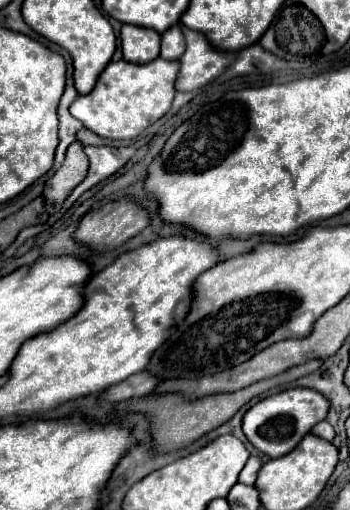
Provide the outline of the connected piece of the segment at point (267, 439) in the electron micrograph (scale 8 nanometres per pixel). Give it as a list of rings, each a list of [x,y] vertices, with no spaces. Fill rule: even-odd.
[[[296,387],[296,389],[286,389],[280,393],[274,393],[262,401],[258,401],[256,405],[252,405],[242,421],[242,431],[246,435],[246,439],[264,455],[268,457],[282,457],[286,453],[290,453],[300,439],[318,423],[324,421],[330,409],[330,401],[320,395],[314,389],[306,389],[306,387]]]

